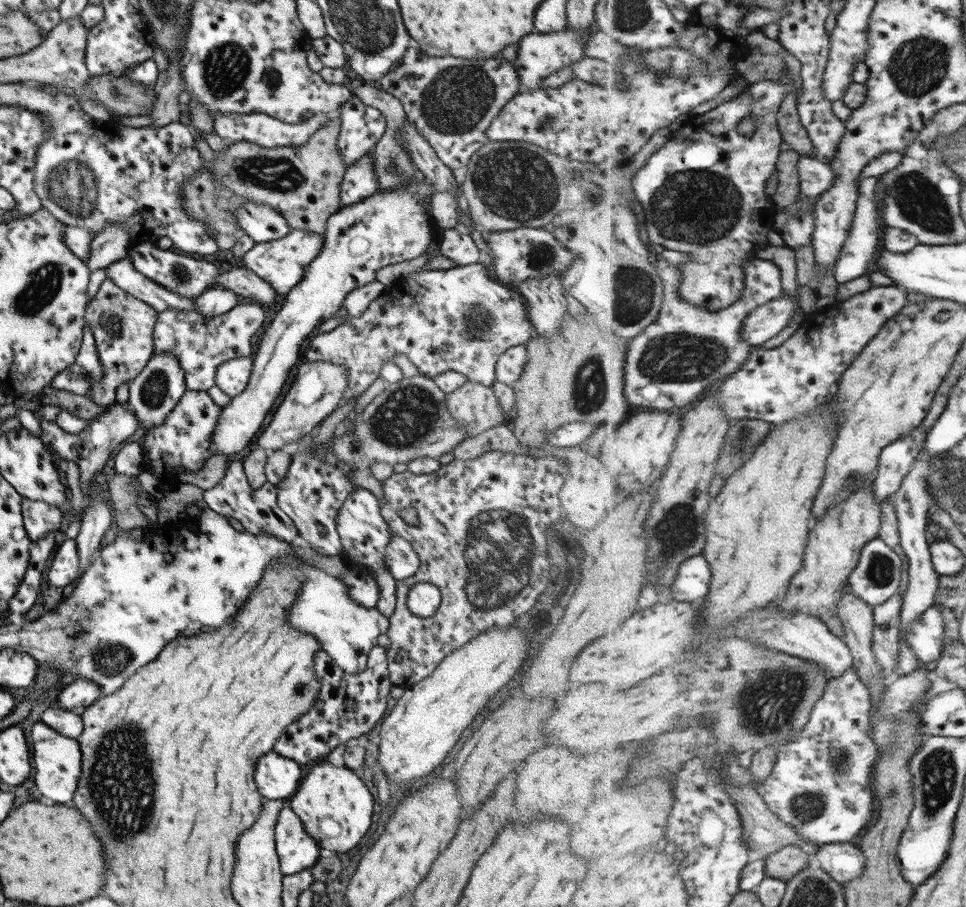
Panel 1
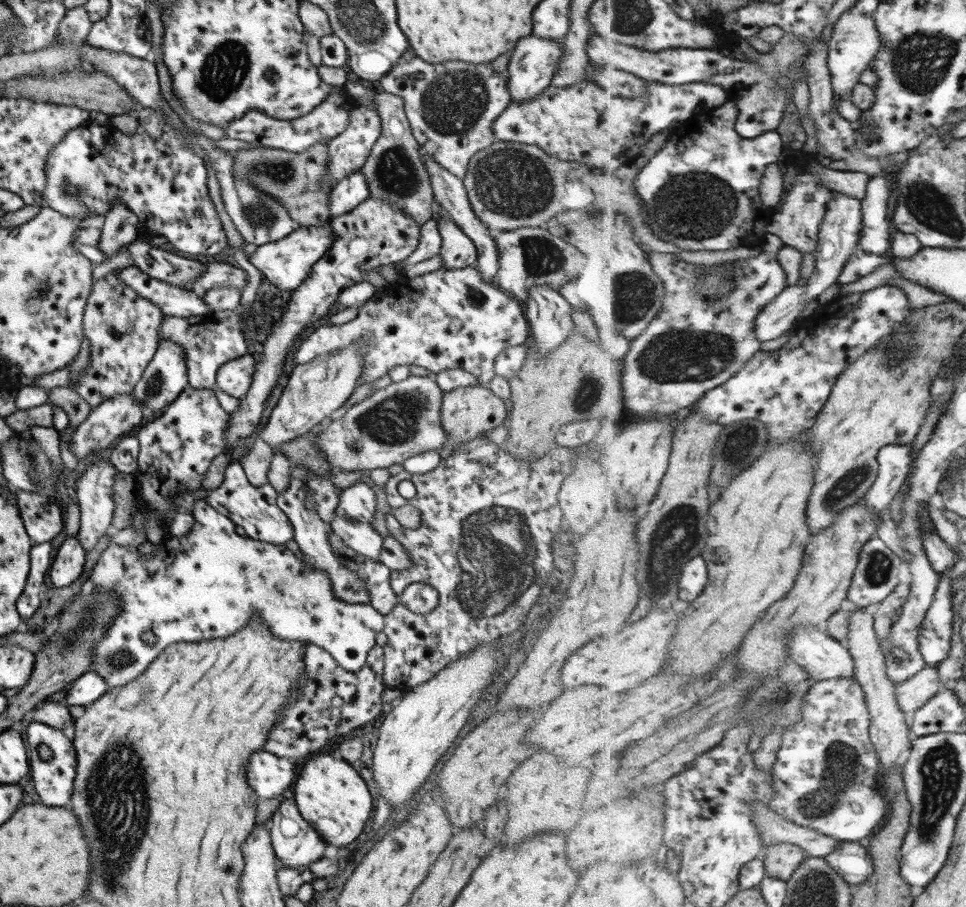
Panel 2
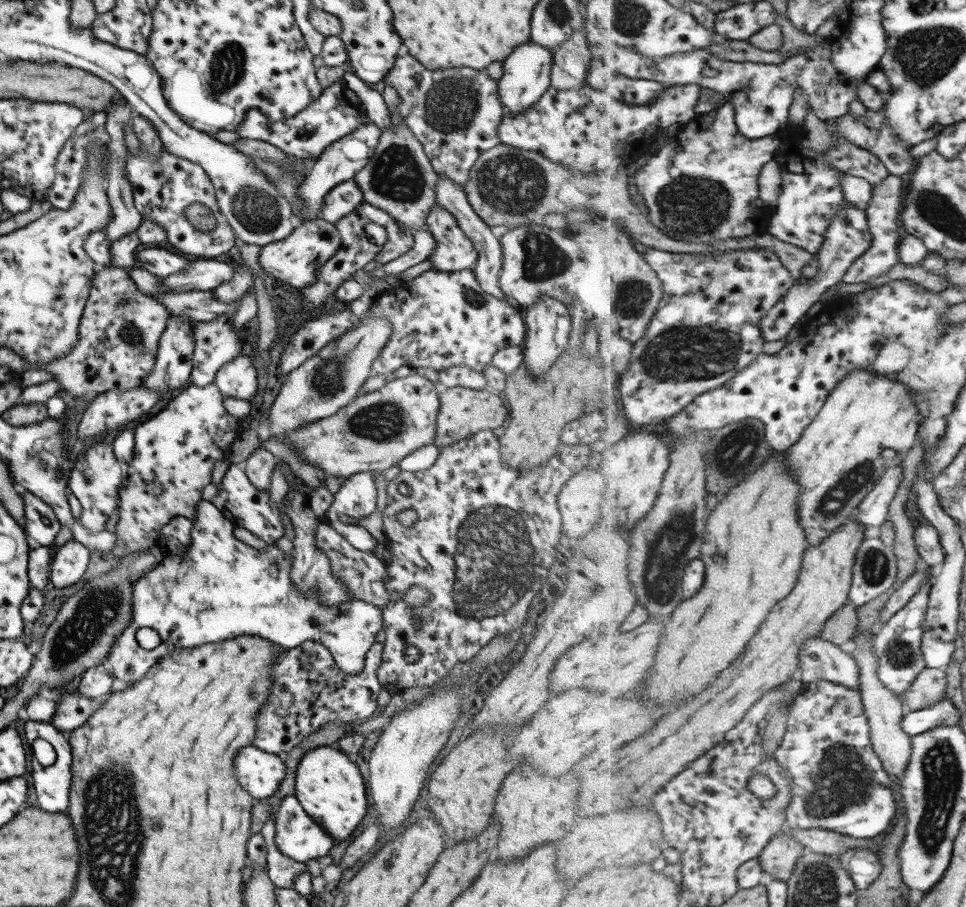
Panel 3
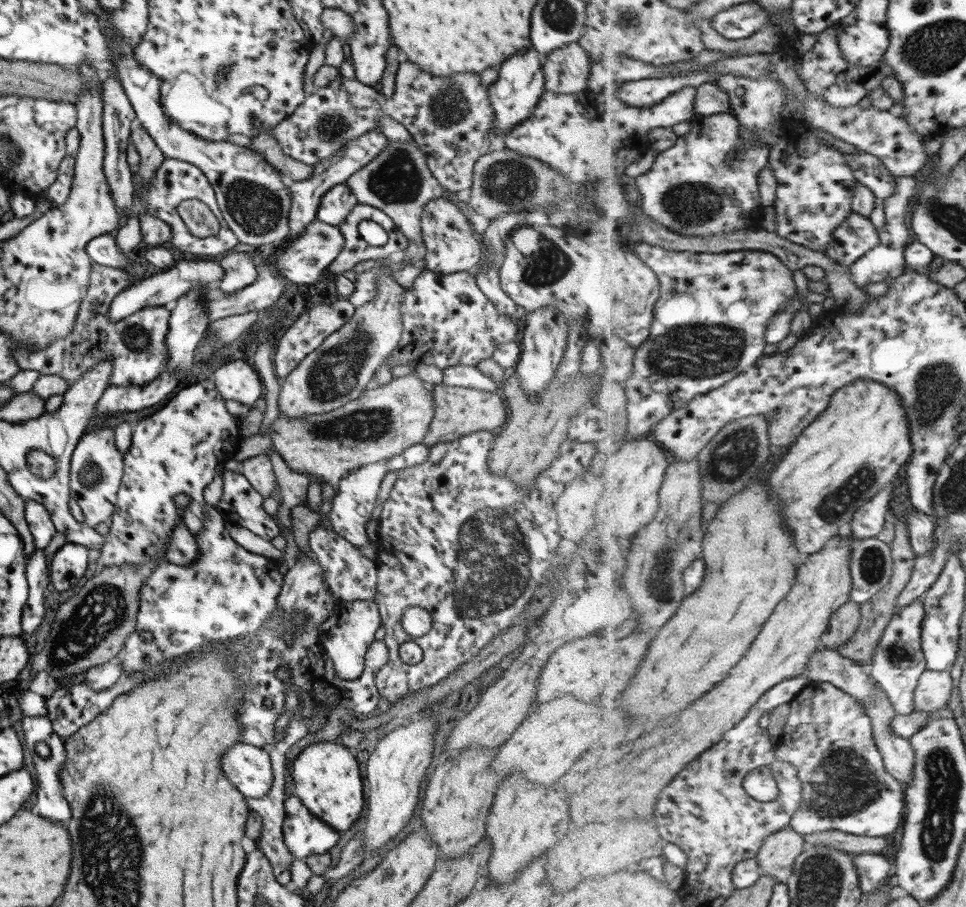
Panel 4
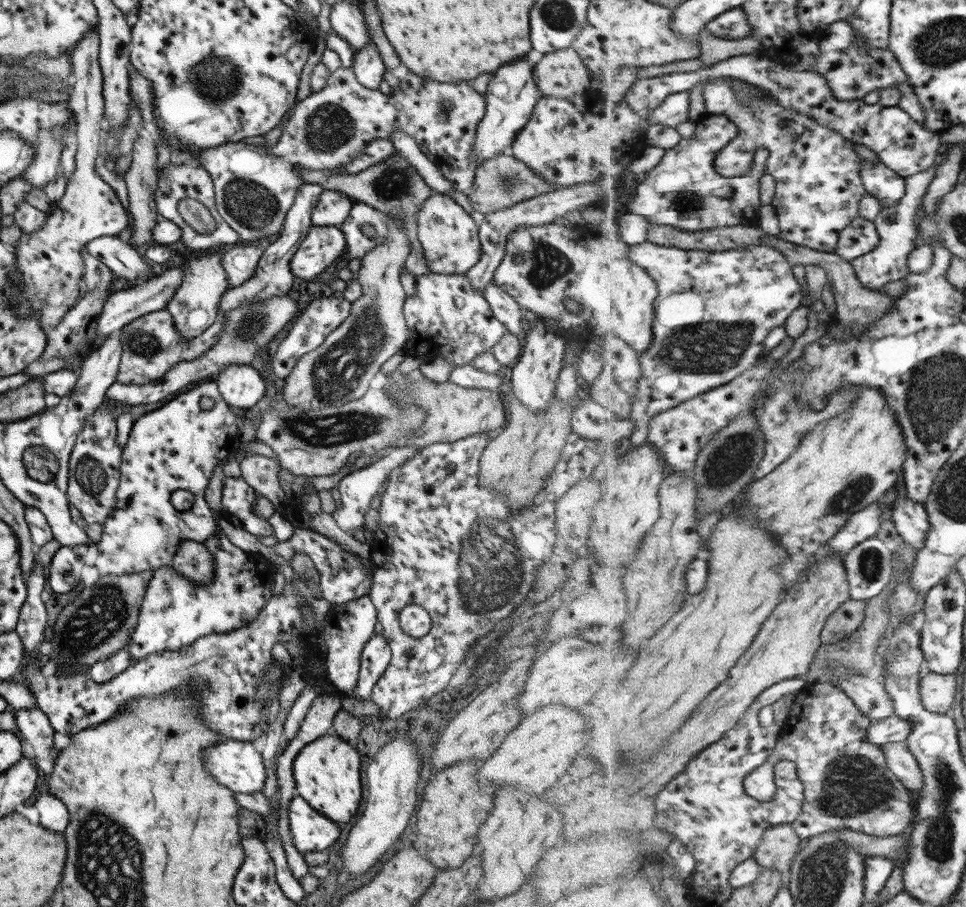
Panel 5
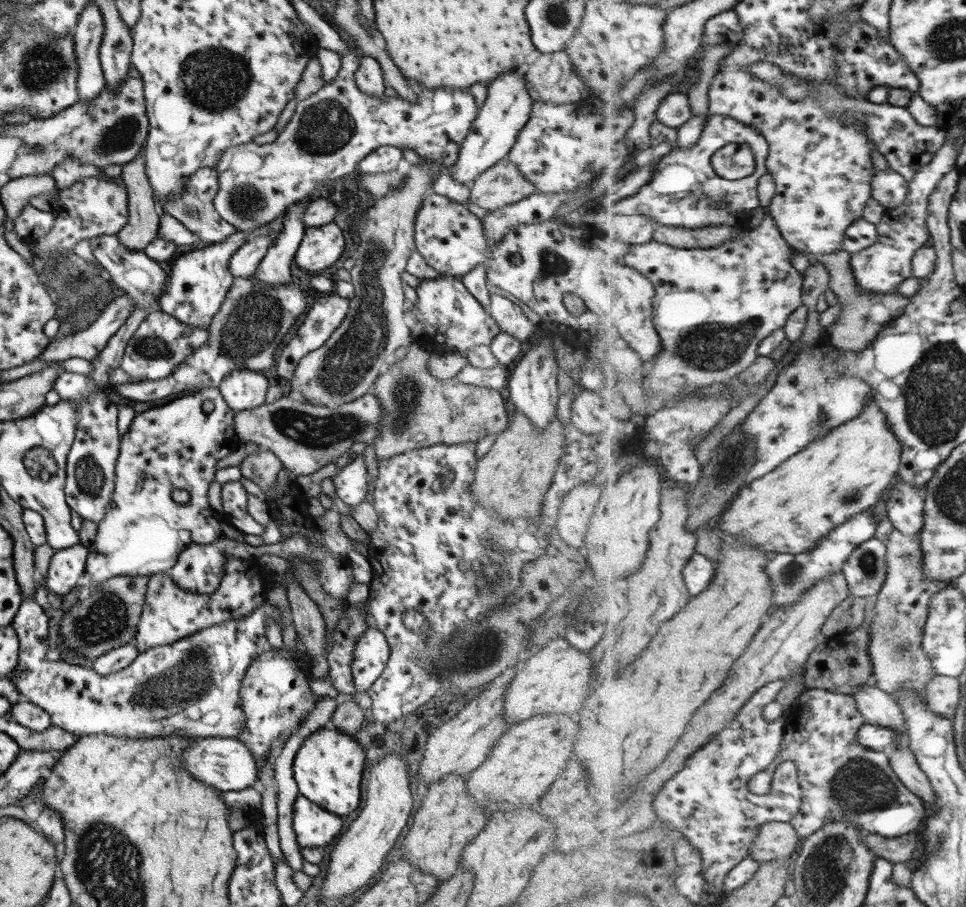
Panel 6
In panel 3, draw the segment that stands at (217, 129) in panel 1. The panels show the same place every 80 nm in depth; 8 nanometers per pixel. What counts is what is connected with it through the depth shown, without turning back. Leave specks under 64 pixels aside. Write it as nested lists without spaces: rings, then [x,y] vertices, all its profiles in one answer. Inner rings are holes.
[[[341,80],[323,88],[321,94],[315,100],[312,100],[301,112],[291,118],[272,121],[261,112],[247,111],[244,120],[239,123],[234,132],[241,139],[254,138],[255,140],[268,142],[279,148],[284,154],[291,156],[291,158],[313,158],[313,160],[316,160],[325,150],[325,147],[337,141],[338,138],[348,135],[353,129],[360,127],[365,115],[359,97]]]

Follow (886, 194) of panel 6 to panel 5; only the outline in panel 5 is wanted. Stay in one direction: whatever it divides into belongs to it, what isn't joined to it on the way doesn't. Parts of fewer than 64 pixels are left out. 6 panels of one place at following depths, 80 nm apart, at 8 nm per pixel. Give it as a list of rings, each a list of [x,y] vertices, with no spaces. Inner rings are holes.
[[[866,162],[860,170],[866,190],[881,201],[882,206],[895,206],[906,193],[906,178],[884,163]]]

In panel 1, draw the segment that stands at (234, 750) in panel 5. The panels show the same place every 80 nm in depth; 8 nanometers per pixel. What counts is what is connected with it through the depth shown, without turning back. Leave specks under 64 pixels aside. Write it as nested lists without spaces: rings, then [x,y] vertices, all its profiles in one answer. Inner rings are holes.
[[[271,750],[257,760],[253,780],[262,800],[286,801],[300,784],[299,763]]]

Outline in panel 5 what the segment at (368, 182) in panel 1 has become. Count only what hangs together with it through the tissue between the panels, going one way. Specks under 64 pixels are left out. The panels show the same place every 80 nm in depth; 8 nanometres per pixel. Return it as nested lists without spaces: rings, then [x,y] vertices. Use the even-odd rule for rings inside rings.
[[[323,190],[311,209],[310,221],[315,226],[338,227],[348,215],[353,201],[340,190]]]

